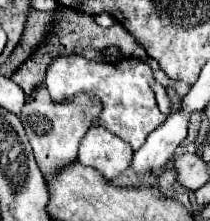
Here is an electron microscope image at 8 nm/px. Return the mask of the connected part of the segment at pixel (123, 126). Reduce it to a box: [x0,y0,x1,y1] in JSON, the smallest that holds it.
[44,55,166,151]

